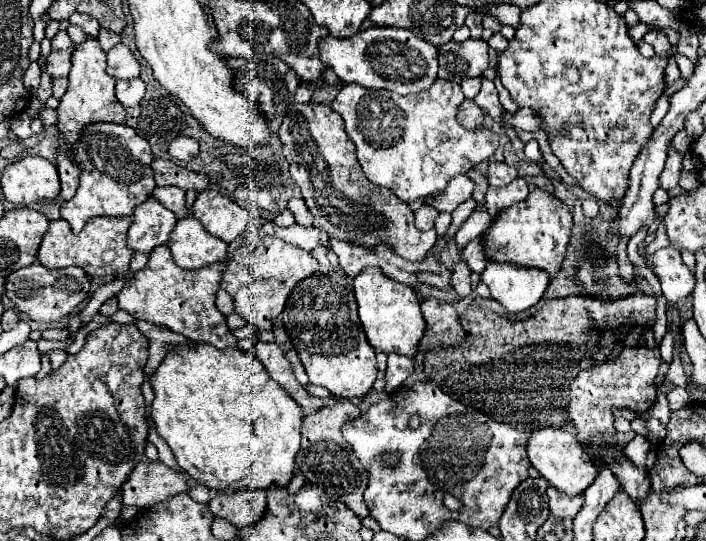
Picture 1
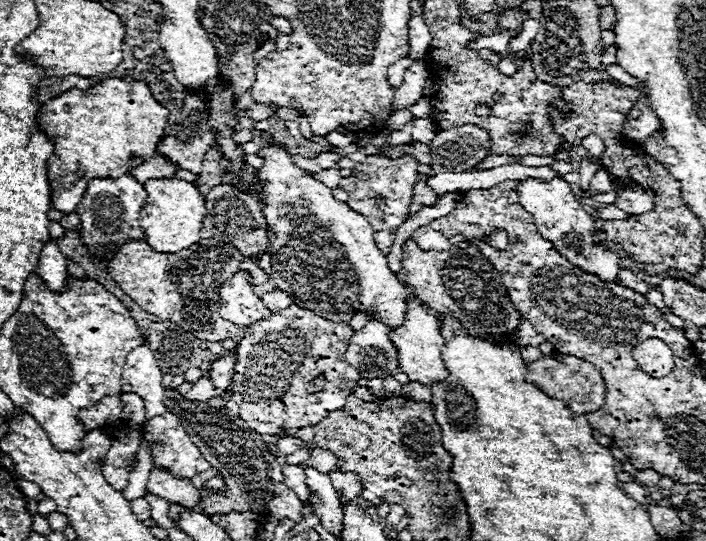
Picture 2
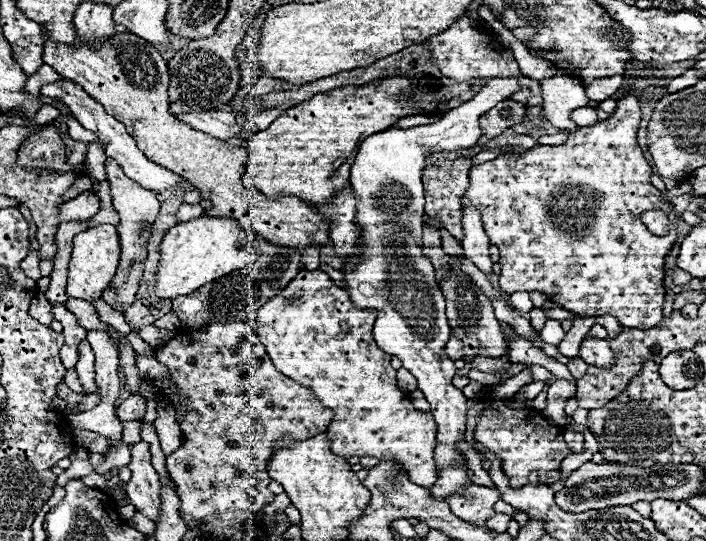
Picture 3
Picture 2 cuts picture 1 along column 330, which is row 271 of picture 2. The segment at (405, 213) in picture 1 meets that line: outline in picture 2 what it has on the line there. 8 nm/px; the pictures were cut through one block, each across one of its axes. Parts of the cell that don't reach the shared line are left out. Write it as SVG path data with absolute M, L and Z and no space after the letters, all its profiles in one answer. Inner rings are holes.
M202 238L196 246L190 246L184 252L176 252L176 254L162 254L162 252L152 250L146 242L130 240L128 244L120 246L120 250L108 262L108 274L138 306L142 306L142 310L156 314L158 318L170 320L174 324L180 324L184 330L194 332L194 336L200 340L222 342L226 338L236 340L238 326L220 318L218 308L222 302L220 302L218 292L220 292L220 286L228 278L232 278L232 274L236 274L240 270L242 262L244 262L244 256L240 254L240 250L236 250L236 246L232 246L230 242L220 242L216 238Z

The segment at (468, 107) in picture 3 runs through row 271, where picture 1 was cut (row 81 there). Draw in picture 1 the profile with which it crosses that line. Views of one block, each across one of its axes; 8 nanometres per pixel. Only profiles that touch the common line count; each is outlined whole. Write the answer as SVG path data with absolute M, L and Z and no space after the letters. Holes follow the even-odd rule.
M368 28L350 38L320 38L320 60L330 66L342 82L354 82L364 88L384 88L402 96L428 90L436 80L438 54L436 46L420 40L404 28Z

